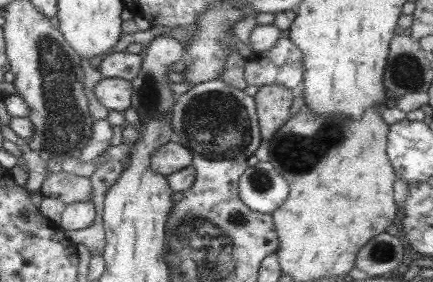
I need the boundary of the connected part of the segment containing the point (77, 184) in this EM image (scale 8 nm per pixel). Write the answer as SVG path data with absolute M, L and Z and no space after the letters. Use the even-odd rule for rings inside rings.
M59 171L47 175L47 179L41 187L43 197L58 198L58 200L70 205L78 202L91 201L91 180L84 176L69 174Z

